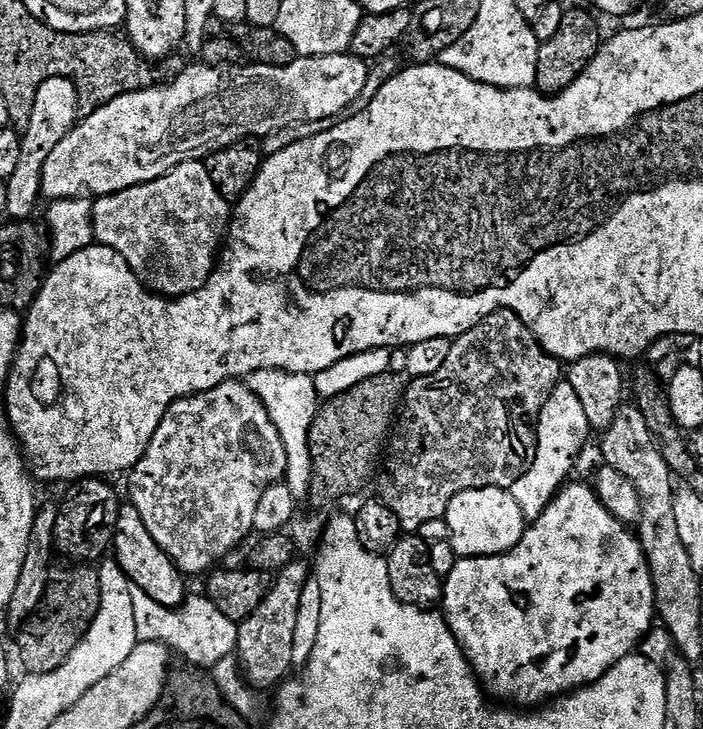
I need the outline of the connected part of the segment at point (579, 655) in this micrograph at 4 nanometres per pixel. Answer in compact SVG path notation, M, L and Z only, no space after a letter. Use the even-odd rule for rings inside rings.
M565 483L550 502L550 506L544 508L543 514L525 527L524 536L512 547L511 552L501 552L499 556L466 556L457 559L454 570L443 577L442 615L460 643L460 649L471 664L476 679L493 701L509 700L512 703L509 705L512 706L544 706L553 698L566 696L577 688L585 688L587 684L609 675L613 668L623 665L627 661L624 659L631 652L637 651L640 641L651 631L657 619L654 582L650 578L650 566L644 557L637 533L631 527L625 526L602 504L596 497L595 487L588 485L587 488L584 484L572 483Z

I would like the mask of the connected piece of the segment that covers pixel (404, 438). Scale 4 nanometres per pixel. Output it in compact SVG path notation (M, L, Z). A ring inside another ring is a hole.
M502 308L494 314L490 314L478 326L474 326L470 331L455 337L452 340L450 358L446 358L446 366L442 366L442 370L438 370L438 374L417 376L407 385L404 402L386 449L386 459L383 461L382 471L378 476L379 499L388 504L390 510L394 510L394 514L398 514L401 529L405 533L416 534L419 533L422 526L426 526L426 522L444 519L452 499L466 490L474 490L475 488L507 488L511 490L514 482L518 482L518 478L522 478L524 471L534 462L536 457L536 426L540 422L542 406L546 406L550 394L556 389L556 385L561 383L561 380L561 361L550 355L541 346L536 340L535 334L520 321L519 314L510 311L509 308Z

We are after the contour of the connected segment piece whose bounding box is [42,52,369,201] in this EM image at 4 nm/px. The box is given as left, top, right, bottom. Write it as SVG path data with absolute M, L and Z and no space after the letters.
M348 52L301 56L290 66L277 68L251 62L226 68L215 68L203 62L189 63L182 74L167 84L127 92L106 102L101 108L91 109L87 113L89 116L85 120L83 117L70 134L54 146L50 158L46 158L46 166L42 170L43 195L49 201L113 196L116 192L165 176L187 160L207 161L218 150L269 136L274 134L274 130L282 130L298 122L332 120L347 113L353 107L351 104L363 97L368 84L368 69L365 61Z

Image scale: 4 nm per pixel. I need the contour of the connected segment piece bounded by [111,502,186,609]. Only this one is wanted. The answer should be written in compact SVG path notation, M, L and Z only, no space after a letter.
M130 502L120 505L116 535L111 547L114 549L116 563L128 575L133 585L141 587L146 594L154 598L155 602L161 603L162 606L179 609L186 597L185 573L176 567L176 563L168 557L166 550L162 550L162 546L158 546L158 542L150 538L150 530L146 530L146 522L142 522L142 514L138 514L138 510Z

